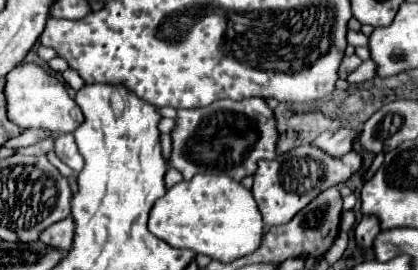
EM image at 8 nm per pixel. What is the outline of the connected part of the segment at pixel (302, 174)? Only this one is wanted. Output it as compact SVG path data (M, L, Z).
M305 143L287 153L277 155L271 161L259 161L259 169L253 175L255 183L251 191L259 205L265 225L273 227L291 221L293 215L299 213L303 207L307 207L307 203L311 203L311 199L315 199L321 191L345 183L351 175L359 173L361 169L363 169L361 151L349 151L347 155L331 157L317 145Z

